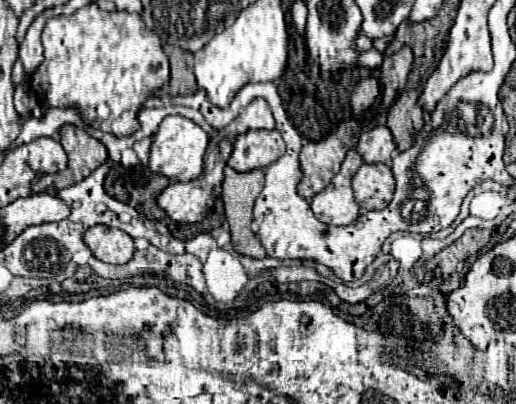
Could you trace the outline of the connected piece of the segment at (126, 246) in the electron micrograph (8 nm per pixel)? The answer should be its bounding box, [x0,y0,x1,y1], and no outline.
[83,225,133,263]

